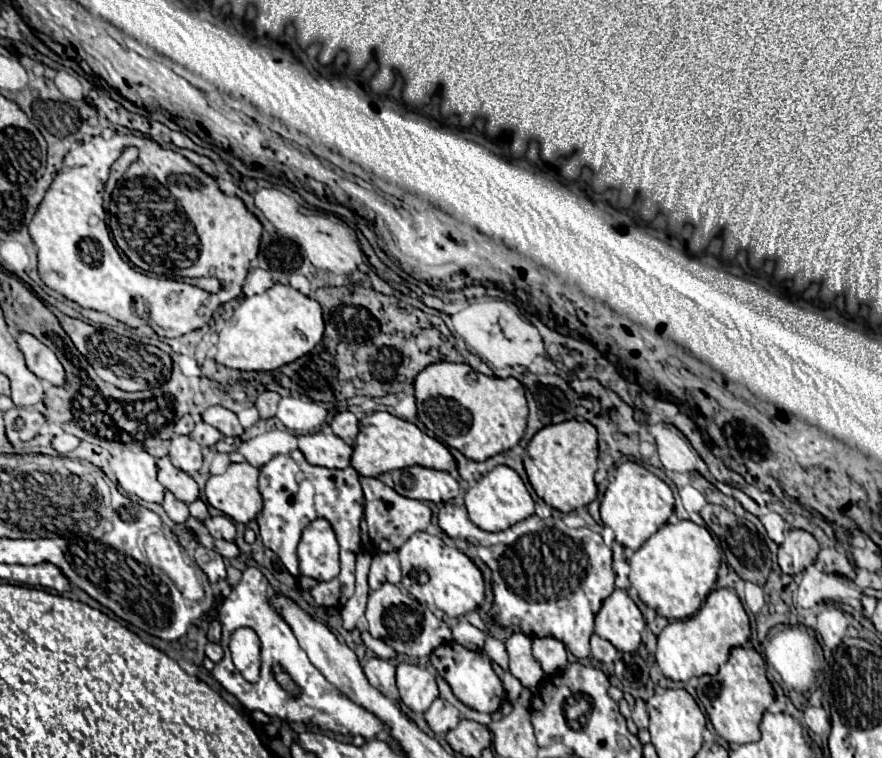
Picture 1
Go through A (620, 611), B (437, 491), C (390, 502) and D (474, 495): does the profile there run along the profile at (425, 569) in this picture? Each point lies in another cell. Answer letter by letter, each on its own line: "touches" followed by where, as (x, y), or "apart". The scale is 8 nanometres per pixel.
A: apart
B: apart
C: touches (412, 535)
D: apart

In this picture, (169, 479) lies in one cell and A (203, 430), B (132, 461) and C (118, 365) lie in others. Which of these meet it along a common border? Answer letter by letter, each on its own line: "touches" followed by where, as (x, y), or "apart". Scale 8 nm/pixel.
A: apart
B: touches (157, 475)
C: apart

